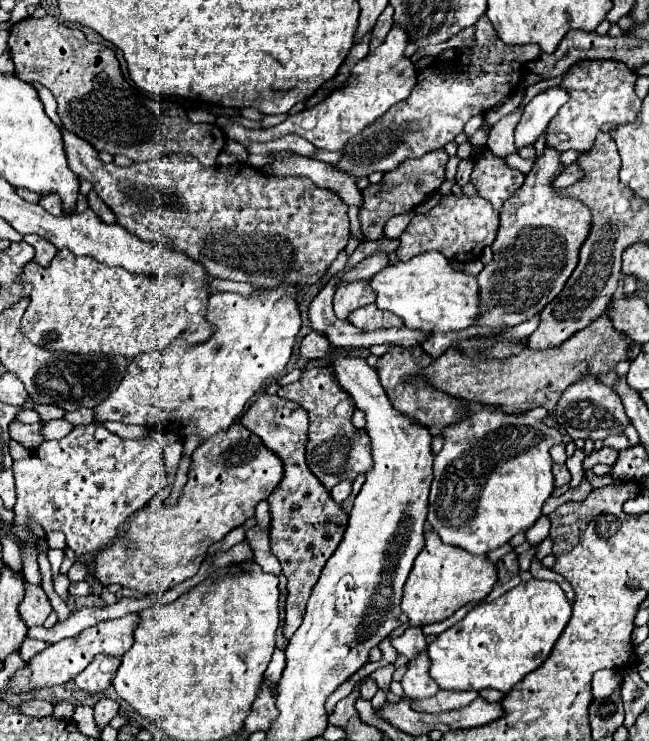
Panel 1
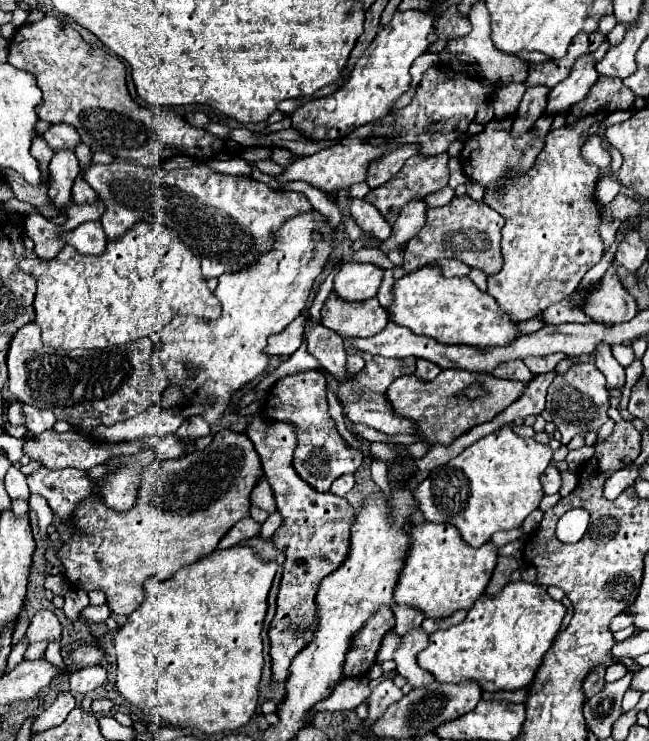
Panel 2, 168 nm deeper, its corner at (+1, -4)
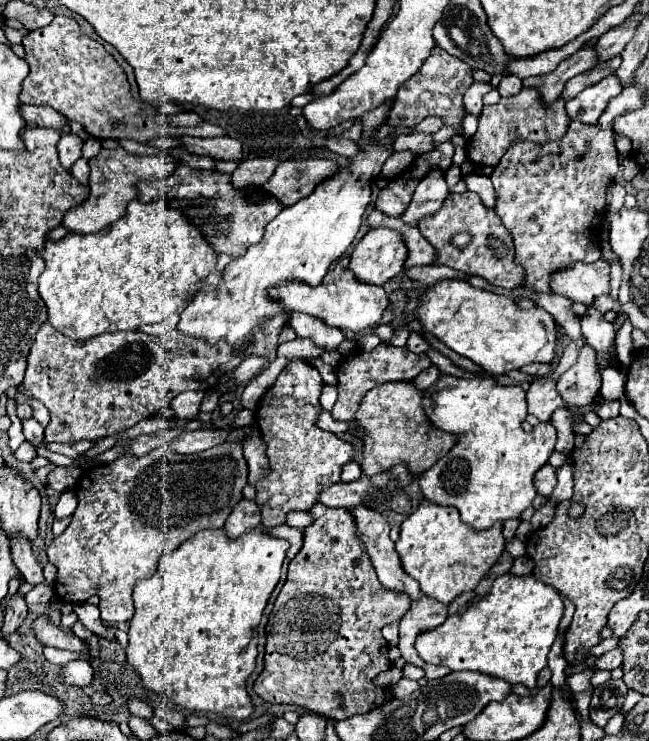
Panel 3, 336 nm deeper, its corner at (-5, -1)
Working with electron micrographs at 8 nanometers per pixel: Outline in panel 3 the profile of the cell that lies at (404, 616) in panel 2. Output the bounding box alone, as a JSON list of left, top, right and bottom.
[346,507,422,599]

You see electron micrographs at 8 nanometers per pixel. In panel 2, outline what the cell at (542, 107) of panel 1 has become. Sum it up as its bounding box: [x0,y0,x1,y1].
[546,54,598,114]

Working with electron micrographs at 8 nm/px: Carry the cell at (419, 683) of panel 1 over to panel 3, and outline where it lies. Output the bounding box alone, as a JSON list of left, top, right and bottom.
[398,595,450,679]

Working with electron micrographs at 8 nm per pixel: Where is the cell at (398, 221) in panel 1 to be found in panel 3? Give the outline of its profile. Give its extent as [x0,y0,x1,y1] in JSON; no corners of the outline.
[270,257,388,333]

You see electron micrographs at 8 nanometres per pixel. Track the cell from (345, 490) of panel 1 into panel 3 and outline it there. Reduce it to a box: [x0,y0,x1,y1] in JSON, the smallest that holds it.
[340,461,362,481]

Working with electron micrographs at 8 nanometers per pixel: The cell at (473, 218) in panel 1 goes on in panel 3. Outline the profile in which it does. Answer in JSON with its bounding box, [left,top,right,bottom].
[418,191,524,291]

